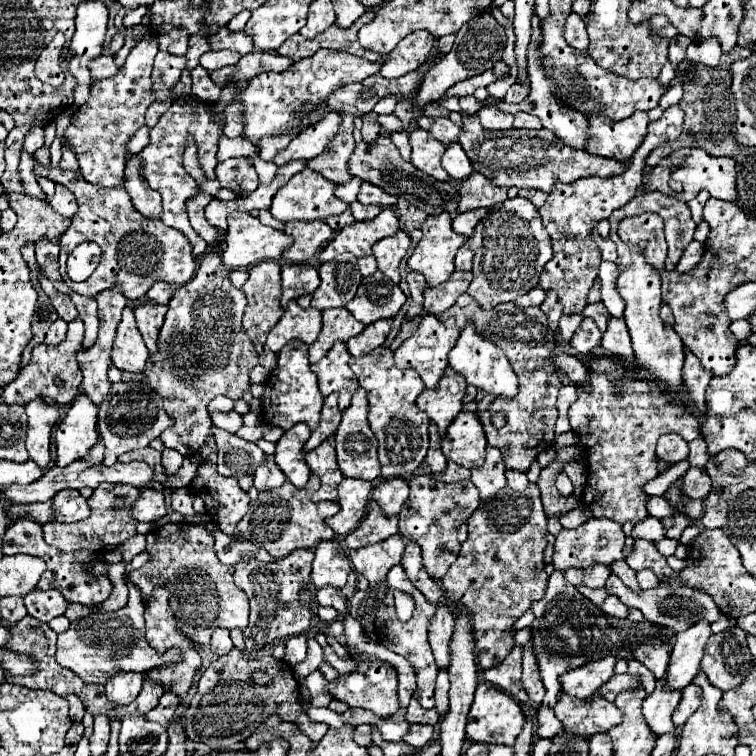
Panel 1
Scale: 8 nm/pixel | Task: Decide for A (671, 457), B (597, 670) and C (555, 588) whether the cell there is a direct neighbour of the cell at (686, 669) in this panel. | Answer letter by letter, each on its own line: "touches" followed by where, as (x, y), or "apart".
A: apart
B: apart
C: touches (669, 659)

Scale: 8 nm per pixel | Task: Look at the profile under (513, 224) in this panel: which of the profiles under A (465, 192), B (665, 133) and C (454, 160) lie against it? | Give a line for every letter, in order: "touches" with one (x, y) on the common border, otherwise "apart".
A: touches (496, 204)
B: touches (551, 244)
C: apart

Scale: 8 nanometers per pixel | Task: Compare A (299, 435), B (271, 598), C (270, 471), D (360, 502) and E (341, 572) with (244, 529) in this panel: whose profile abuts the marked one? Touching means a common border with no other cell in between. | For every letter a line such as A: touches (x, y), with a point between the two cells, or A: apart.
A: touches (298, 487)
B: touches (291, 552)
C: touches (274, 487)
D: touches (332, 515)
E: touches (322, 541)

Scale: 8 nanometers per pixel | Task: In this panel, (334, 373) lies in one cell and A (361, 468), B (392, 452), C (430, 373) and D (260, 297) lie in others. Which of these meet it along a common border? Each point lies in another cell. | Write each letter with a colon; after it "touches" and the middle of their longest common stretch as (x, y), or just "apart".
A: touches (351, 400)
B: touches (353, 372)
C: apart
D: apart

